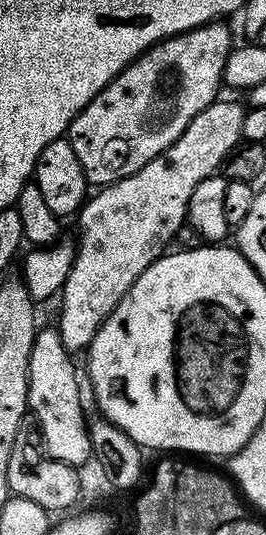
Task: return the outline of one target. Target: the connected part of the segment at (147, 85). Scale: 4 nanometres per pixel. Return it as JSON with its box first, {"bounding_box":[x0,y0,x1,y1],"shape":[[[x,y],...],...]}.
{"bounding_box":[67,23,231,187],"shape":[[[210,23],[201,25],[198,29],[188,29],[185,33],[178,33],[177,36],[168,38],[156,45],[152,49],[146,49],[137,60],[133,61],[122,73],[114,79],[112,83],[105,88],[102,93],[97,93],[93,96],[89,106],[81,110],[77,114],[73,124],[67,130],[67,139],[71,143],[71,147],[75,151],[75,155],[79,155],[79,163],[85,168],[85,180],[90,186],[104,187],[112,185],[114,181],[122,181],[124,177],[129,177],[131,174],[138,173],[147,163],[154,161],[160,157],[170,145],[183,135],[183,131],[190,123],[200,115],[205,106],[210,105],[218,96],[217,88],[222,88],[223,78],[225,75],[225,61],[229,58],[231,52],[231,44],[229,45],[229,29],[225,23]]]}

